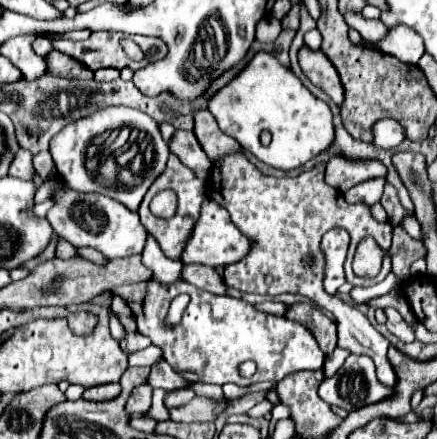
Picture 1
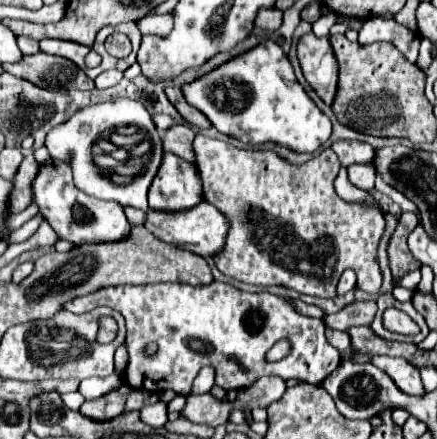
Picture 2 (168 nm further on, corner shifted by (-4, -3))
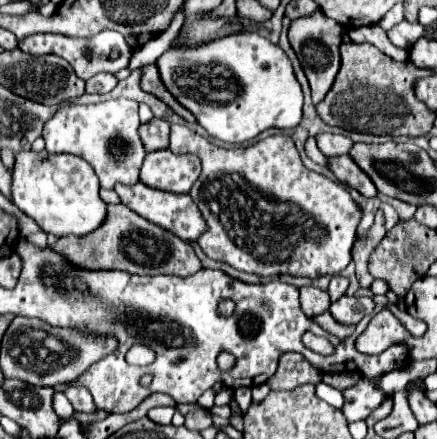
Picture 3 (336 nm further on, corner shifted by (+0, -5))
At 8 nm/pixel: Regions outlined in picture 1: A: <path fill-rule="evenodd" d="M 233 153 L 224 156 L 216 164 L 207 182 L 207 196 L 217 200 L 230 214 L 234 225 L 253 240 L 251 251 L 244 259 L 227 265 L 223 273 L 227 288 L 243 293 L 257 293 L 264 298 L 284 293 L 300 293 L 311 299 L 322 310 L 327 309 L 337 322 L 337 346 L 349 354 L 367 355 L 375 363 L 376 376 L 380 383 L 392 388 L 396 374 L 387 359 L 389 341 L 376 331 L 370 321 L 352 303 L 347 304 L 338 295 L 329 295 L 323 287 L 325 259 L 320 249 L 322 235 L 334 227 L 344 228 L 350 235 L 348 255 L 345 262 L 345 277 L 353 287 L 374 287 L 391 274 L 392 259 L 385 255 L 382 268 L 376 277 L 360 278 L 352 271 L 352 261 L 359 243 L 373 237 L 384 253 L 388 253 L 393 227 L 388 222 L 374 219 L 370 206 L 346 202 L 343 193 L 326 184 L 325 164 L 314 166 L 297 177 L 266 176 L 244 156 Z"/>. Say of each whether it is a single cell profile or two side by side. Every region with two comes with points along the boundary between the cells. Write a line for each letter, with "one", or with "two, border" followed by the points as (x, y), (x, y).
A: one

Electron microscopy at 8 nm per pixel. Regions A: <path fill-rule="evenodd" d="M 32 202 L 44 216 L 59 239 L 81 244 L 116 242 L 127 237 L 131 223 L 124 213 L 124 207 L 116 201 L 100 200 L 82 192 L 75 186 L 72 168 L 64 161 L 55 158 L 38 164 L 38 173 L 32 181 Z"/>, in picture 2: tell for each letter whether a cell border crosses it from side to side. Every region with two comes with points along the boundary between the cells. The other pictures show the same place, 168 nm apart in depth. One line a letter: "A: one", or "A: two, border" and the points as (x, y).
A: one

